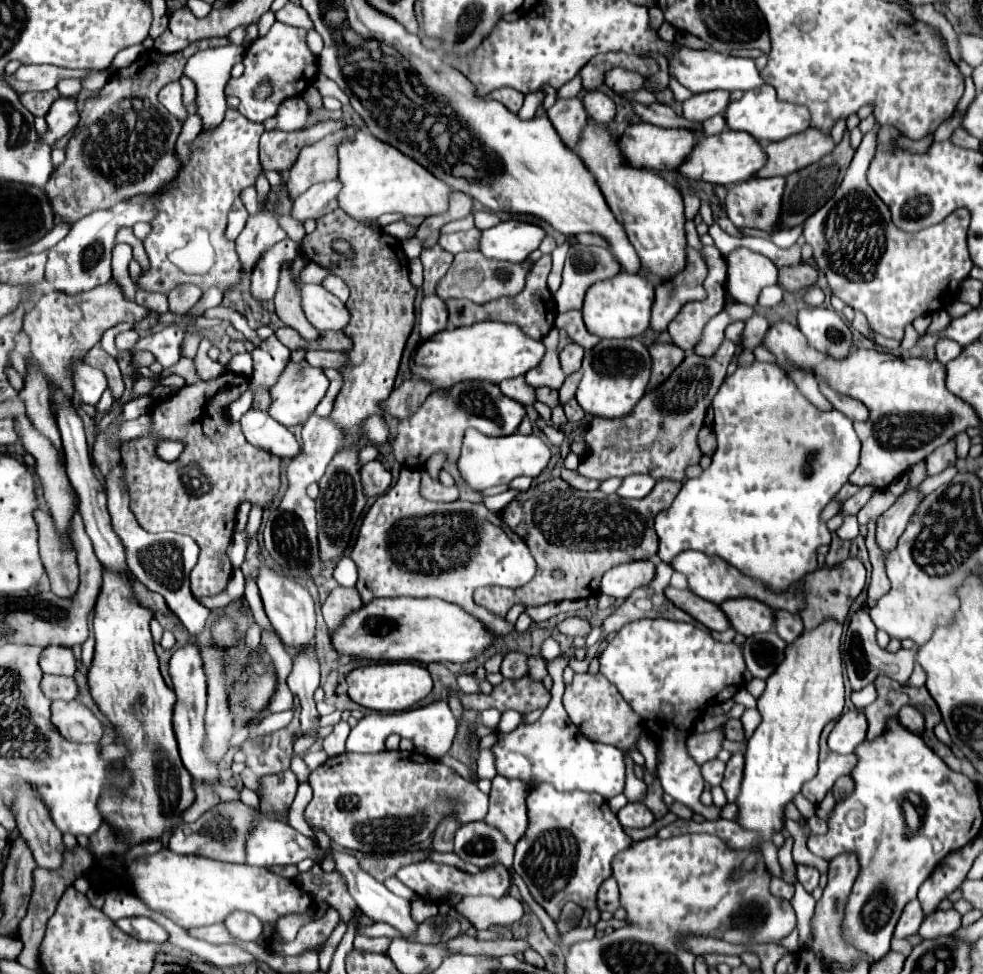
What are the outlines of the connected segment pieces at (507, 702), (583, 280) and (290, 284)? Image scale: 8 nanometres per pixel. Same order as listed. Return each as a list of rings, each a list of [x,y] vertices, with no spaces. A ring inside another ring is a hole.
[[[524,675],[520,679],[504,679],[500,685],[492,689],[492,693],[470,693],[460,695],[462,707],[470,711],[484,711],[484,709],[498,709],[504,711],[518,711],[520,715],[528,715],[536,709],[546,709],[550,701],[550,691],[542,685],[542,681],[532,681],[530,675]]]
[[[574,245],[568,251],[568,261],[564,265],[564,281],[568,283],[568,291],[558,291],[554,295],[556,309],[582,309],[584,293],[596,281],[610,279],[618,275],[622,267],[610,249],[594,247],[594,245]]]
[[[284,261],[280,283],[278,283],[276,297],[274,297],[276,313],[282,319],[282,323],[296,329],[300,333],[300,337],[304,337],[306,341],[314,341],[314,339],[320,337],[320,331],[314,329],[302,313],[300,285],[296,285],[290,269],[292,269],[292,261]]]

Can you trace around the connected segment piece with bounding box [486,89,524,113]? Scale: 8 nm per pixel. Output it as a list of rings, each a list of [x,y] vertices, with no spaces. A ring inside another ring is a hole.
[[[498,89],[498,91],[492,91],[490,95],[486,95],[486,99],[500,101],[506,109],[510,109],[512,113],[518,113],[518,109],[522,107],[524,95],[520,91],[516,91],[516,89]]]

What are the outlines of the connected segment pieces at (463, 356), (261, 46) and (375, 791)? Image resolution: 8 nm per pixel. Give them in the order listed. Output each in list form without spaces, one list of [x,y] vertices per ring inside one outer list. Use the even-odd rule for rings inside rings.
[[[482,321],[468,327],[454,327],[436,333],[422,341],[416,349],[412,375],[426,379],[436,389],[450,389],[458,381],[490,381],[498,385],[504,379],[512,379],[534,369],[544,357],[544,343],[526,337],[518,325]]]
[[[276,21],[270,31],[264,37],[258,37],[250,43],[250,47],[246,49],[246,57],[244,57],[244,75],[238,79],[230,79],[226,85],[226,95],[236,95],[240,99],[238,111],[248,117],[250,121],[256,123],[264,123],[266,119],[274,117],[280,103],[288,97],[298,95],[298,83],[300,83],[300,93],[314,81],[316,73],[318,73],[318,61],[316,55],[308,49],[306,45],[306,31],[292,27],[292,25],[284,25],[280,21]],[[262,79],[272,79],[274,85],[274,93],[272,99],[266,103],[260,101],[252,101],[252,89],[262,81]]]
[[[382,751],[372,755],[342,753],[328,757],[324,765],[310,773],[310,787],[314,795],[304,813],[306,821],[324,829],[338,847],[372,855],[394,855],[414,849],[436,831],[438,821],[442,821],[450,809],[458,809],[458,821],[462,823],[484,819],[488,813],[488,795],[484,795],[476,783],[462,779],[442,761],[416,751]]]

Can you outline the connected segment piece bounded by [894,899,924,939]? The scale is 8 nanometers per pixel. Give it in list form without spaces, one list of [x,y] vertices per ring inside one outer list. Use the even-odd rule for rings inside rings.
[[[918,899],[910,901],[910,903],[906,905],[906,909],[902,911],[902,917],[898,919],[898,925],[896,925],[896,929],[894,929],[894,937],[904,939],[904,937],[908,937],[908,935],[914,935],[914,933],[918,931],[918,927],[920,927],[922,919],[924,919],[924,915],[922,915],[922,909],[920,909]]]

